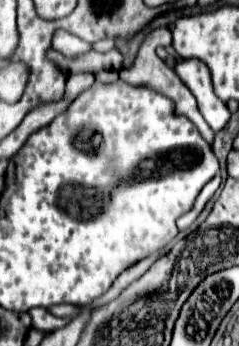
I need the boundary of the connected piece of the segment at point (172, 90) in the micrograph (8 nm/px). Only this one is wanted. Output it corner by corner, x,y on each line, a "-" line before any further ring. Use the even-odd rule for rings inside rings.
154,29
142,43
142,85
170,97
176,103
176,111
186,115
200,131
200,135
208,141
208,145
214,143
214,131
206,125
204,117
198,111
198,105
194,101
194,95
190,89
180,81
180,77
174,73
172,67
168,67
158,55
158,45
170,45
170,31
168,29

